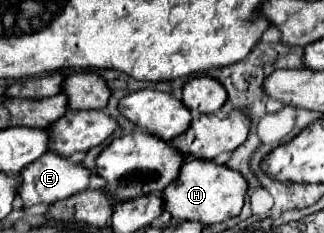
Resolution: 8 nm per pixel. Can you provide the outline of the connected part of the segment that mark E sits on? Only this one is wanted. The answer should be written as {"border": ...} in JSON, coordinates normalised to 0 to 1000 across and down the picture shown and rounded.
{"border":[[[139,652],[127,678],[96,695],[71,738],[65,738],[65,798],[59,798],[59,850],[71,858],[71,884],[102,884],[102,876],[164,876],[176,858],[201,858],[250,815],[269,807],[275,790],[275,730],[256,721],[250,704],[231,704],[207,678],[188,678],[164,652]]]}

